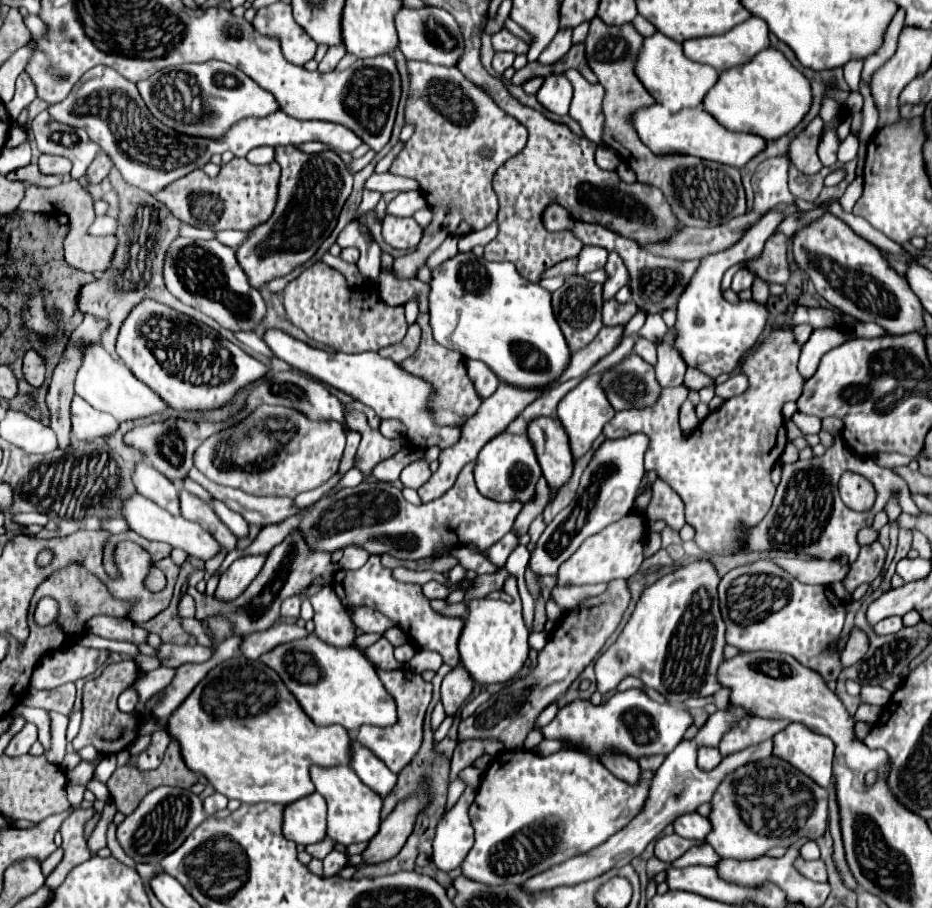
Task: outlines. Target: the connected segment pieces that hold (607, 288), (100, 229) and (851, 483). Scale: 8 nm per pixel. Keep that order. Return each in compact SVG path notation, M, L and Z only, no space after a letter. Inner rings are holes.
M610 253L608 255L608 263L606 263L606 273L608 273L608 281L604 283L604 299L610 299L616 295L616 291L628 283L630 273L626 269L626 265L622 265L622 257L618 257L618 253Z
M96 217L94 225L90 227L92 235L114 235L118 231L118 219L114 217Z
M844 473L840 479L840 495L842 501L856 511L866 511L874 503L874 485L866 481L866 477L858 473Z

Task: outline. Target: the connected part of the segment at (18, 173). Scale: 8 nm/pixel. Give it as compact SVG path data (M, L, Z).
M26 165L22 169L16 169L12 171L10 175L6 175L8 179L20 179L24 181L26 185L38 185L38 187L52 187L52 185L58 185L62 183L62 179L58 175L44 175L40 173L38 165Z

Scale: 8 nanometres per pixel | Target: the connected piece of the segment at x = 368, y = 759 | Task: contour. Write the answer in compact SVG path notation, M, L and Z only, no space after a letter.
M354 743L352 745L352 769L356 771L356 775L370 787L374 789L380 797L386 797L394 787L398 777L394 773L390 773L390 769L386 769L386 765L382 765L382 761L378 761L378 757L368 751L366 747Z

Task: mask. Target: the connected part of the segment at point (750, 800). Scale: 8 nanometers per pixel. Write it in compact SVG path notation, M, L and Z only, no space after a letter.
M766 757L724 777L712 797L712 833L706 841L720 857L758 859L774 847L790 847L798 839L820 839L828 829L828 789L816 785L790 763Z

